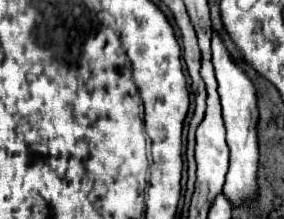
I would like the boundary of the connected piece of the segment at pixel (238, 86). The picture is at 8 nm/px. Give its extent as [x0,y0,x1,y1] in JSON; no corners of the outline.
[213,34,259,202]

